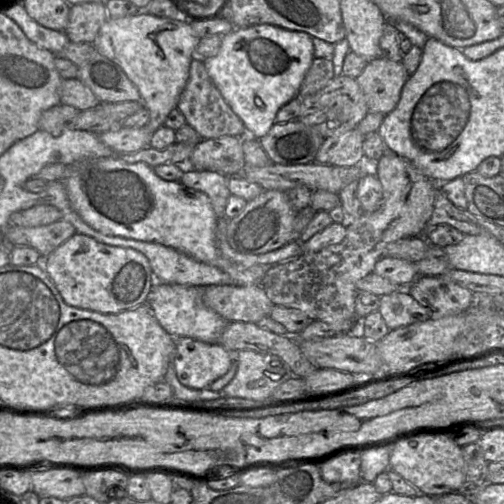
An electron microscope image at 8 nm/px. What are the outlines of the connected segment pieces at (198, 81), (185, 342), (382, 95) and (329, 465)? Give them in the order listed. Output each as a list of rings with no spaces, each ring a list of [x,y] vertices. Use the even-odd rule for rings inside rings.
[[[196,59],[191,61],[189,78],[180,95],[177,108],[185,116],[186,123],[196,130],[201,139],[243,137],[247,133],[242,120],[233,112],[212,82],[203,62]]]
[[[174,337],[176,349],[174,368],[179,382],[191,389],[200,390],[222,377],[230,369],[231,363],[237,359],[237,352],[230,352],[220,343],[209,344],[190,337]]]
[[[377,57],[356,78],[371,113],[387,115],[397,106],[409,74],[401,62]]]
[[[362,452],[346,453],[320,465],[323,480],[350,486],[360,483],[361,454]]]

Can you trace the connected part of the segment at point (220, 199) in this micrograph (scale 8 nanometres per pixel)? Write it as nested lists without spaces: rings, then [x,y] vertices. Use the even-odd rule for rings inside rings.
[[[186,167],[180,182],[184,186],[203,192],[209,196],[218,218],[224,218],[225,208],[231,193],[228,188],[229,177],[210,171],[195,171]]]

